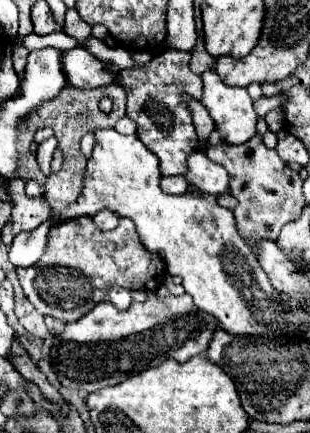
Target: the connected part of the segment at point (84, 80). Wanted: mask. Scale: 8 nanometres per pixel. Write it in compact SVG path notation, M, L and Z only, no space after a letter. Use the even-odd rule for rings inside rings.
M85 48L63 52L63 72L69 84L77 88L101 88L115 82L111 64L97 60Z

